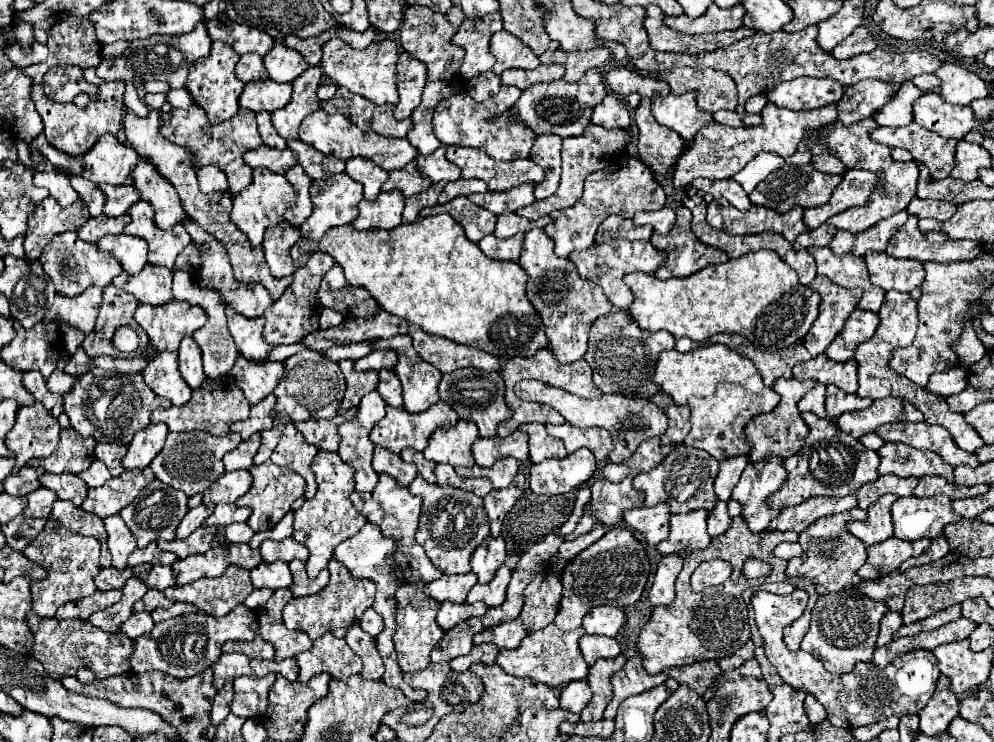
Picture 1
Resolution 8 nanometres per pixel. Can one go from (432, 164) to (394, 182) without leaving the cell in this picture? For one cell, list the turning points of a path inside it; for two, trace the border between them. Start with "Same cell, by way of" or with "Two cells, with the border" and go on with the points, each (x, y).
Two cells, with the border (416, 160), (417, 169), (420, 171), (420, 174), (423, 174), (425, 175), (425, 177), (428, 177), (431, 180), (432, 184)

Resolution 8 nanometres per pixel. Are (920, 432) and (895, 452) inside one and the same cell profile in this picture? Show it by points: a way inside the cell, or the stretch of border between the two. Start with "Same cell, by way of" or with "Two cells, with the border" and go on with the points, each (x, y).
Two cells, with the border (886, 442), (904, 443), (915, 449), (933, 451), (933, 453), (940, 455), (943, 461), (946, 461), (954, 468)

